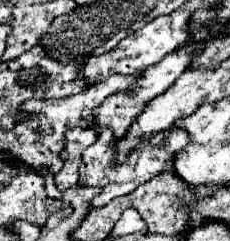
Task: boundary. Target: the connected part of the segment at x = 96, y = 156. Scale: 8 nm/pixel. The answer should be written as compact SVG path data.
M105 128L101 134L99 134L99 140L89 146L85 152L83 152L83 162L79 166L79 184L81 186L101 186L101 194L95 196L91 200L91 206L93 208L99 208L99 206L105 206L109 204L113 198L117 196L127 196L131 194L137 186L145 184L147 180L151 180L153 176L159 176L163 172L171 172L175 174L173 170L173 158L175 154L179 154L185 146L187 146L187 132L183 132L181 128L169 128L165 130L163 134L163 142L161 142L161 150L155 150L155 134L151 134L149 138L143 138L135 150L129 152L127 160L125 162L115 162L115 152L117 152L117 144L119 140L115 140L111 136L111 128Z

